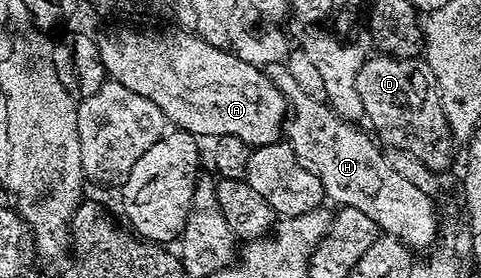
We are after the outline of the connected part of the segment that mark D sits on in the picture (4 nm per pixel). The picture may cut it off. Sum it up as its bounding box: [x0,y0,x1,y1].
[355,57,456,172]

